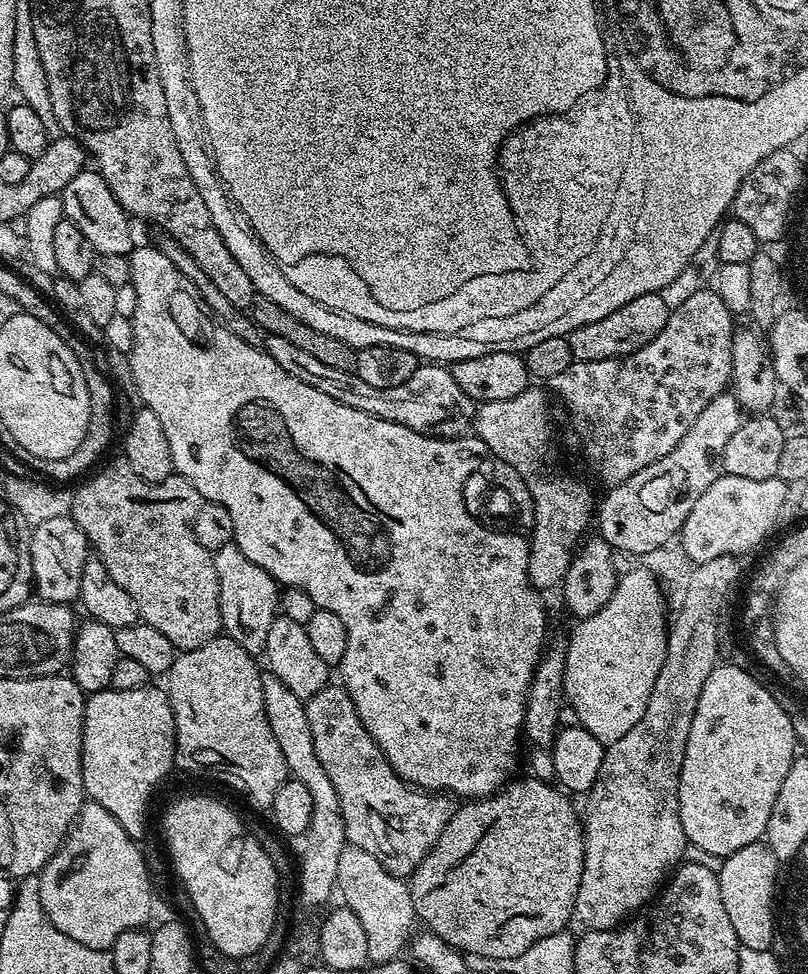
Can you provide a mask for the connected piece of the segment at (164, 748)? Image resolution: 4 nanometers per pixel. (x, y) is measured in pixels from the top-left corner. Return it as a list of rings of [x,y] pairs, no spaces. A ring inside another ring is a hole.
[[[149,686],[138,690],[118,690],[107,687],[102,692],[93,692],[84,702],[84,725],[82,726],[82,782],[85,797],[91,803],[102,806],[114,814],[118,826],[126,830],[131,840],[143,841],[148,828],[148,803],[152,791],[164,780],[168,771],[173,771],[176,759],[176,727],[174,714],[163,687]]]

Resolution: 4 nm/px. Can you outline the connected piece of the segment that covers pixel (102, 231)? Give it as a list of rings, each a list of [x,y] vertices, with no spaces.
[[[85,170],[77,174],[70,182],[66,182],[64,191],[58,197],[58,203],[64,207],[63,215],[66,219],[74,222],[74,226],[78,226],[82,234],[86,234],[97,256],[102,254],[128,256],[131,253],[134,241],[132,241],[132,228],[128,225],[130,217],[118,202],[118,198],[114,198],[110,186],[100,176],[99,171]]]

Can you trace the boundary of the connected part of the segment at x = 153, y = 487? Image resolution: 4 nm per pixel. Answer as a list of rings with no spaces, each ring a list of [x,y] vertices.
[[[117,458],[113,464],[106,465],[93,480],[87,480],[83,481],[85,484],[80,489],[75,489],[71,518],[86,534],[89,545],[94,549],[95,555],[99,556],[100,561],[104,563],[106,570],[110,570],[110,578],[114,578],[114,582],[118,582],[118,586],[122,586],[122,590],[126,590],[126,594],[130,594],[130,598],[134,598],[140,611],[140,620],[154,626],[154,630],[166,634],[166,638],[170,638],[170,642],[180,652],[189,652],[195,648],[206,646],[206,642],[210,642],[215,636],[221,635],[218,570],[214,570],[212,553],[206,551],[199,544],[198,538],[194,538],[194,517],[198,515],[202,503],[198,490],[194,490],[194,486],[190,486],[190,482],[186,478],[175,474],[167,476],[162,482],[146,482],[142,478],[138,478],[138,474],[134,474],[134,470],[130,470],[128,461],[123,458]]]

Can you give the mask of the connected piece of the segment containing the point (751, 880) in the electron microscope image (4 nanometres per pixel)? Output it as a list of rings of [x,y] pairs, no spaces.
[[[764,842],[742,846],[742,850],[734,850],[734,854],[723,857],[718,873],[722,890],[722,906],[726,906],[726,915],[734,926],[734,934],[738,934],[741,948],[766,952],[773,947],[767,940],[772,926],[768,906],[772,878],[781,866],[781,861],[774,858],[774,854]]]

